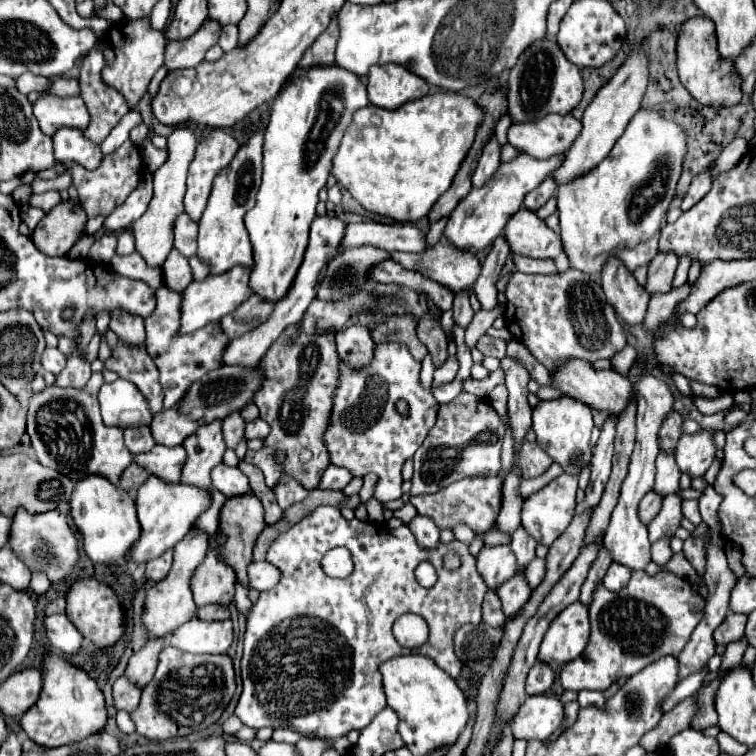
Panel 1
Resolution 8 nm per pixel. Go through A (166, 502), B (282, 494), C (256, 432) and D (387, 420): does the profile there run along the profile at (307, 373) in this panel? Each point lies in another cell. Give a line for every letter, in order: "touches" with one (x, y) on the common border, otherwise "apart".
A: apart
B: touches (293, 479)
C: touches (269, 426)
D: touches (330, 415)

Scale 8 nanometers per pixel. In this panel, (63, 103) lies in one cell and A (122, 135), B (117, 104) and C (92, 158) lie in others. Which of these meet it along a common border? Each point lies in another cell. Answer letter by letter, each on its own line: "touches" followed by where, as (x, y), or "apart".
A: apart
B: touches (88, 111)
C: touches (67, 127)

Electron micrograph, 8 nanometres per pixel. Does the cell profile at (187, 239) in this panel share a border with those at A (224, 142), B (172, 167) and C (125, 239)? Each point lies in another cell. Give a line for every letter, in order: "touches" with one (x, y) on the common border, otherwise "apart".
A: touches (190, 218)
B: touches (174, 227)
C: apart

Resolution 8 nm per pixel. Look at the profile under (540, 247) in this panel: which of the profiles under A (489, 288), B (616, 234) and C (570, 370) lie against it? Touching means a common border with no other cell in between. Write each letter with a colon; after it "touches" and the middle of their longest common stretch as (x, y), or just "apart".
A: touches (507, 244)
B: touches (561, 242)
C: apart

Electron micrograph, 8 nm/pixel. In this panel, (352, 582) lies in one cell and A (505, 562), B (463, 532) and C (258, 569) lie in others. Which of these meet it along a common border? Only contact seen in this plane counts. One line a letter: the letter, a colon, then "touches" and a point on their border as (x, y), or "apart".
A: touches (480, 574)
B: touches (461, 541)
C: touches (279, 575)

